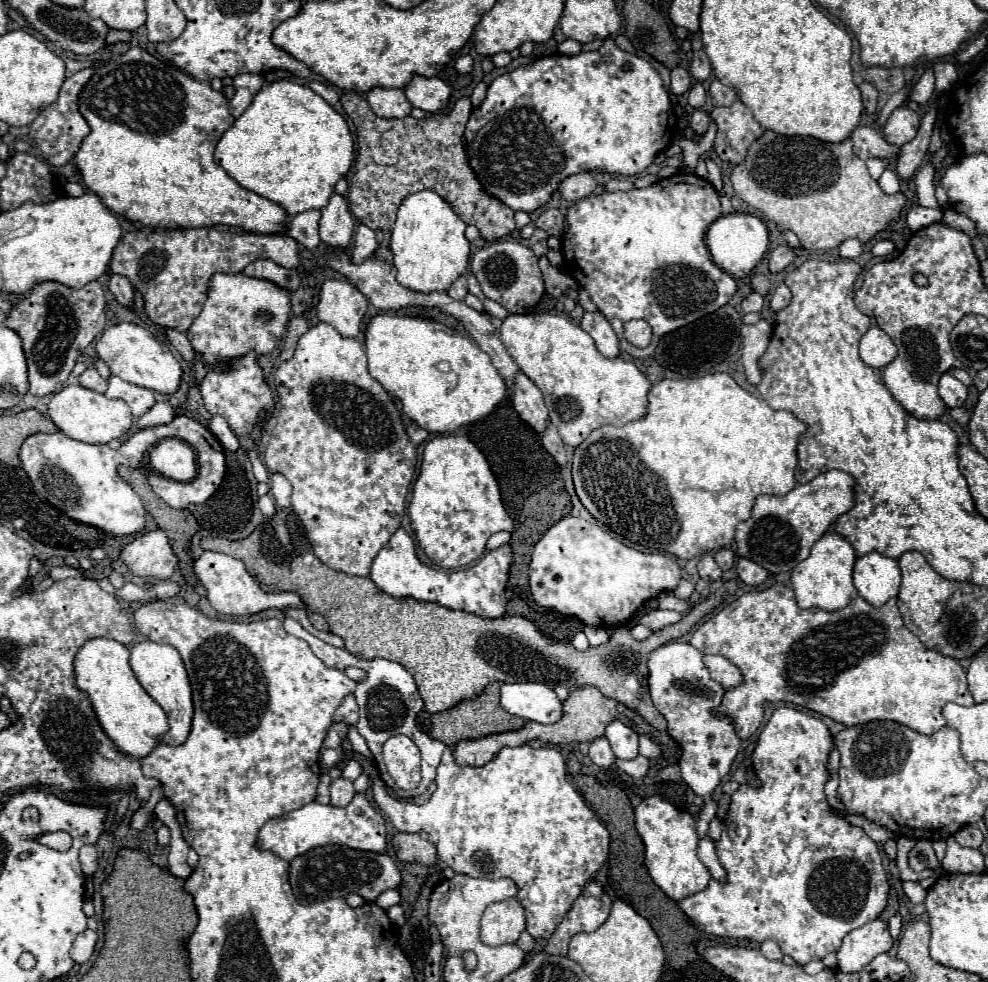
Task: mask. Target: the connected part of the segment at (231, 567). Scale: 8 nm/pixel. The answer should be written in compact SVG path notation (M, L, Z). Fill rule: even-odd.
M205 550L195 562L193 562L193 572L197 580L205 586L207 590L207 600L211 606L221 612L221 614L233 614L233 616L249 616L257 614L267 608L287 608L287 606L299 606L305 608L301 598L293 592L277 592L277 594L267 594L259 588L255 578L245 570L243 562L237 558L231 558L227 554L219 552L209 552Z

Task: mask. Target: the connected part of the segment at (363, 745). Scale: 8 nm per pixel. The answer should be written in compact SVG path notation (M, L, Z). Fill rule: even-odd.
M351 725L349 727L347 737L355 752L363 754L363 756L367 756L367 758L371 758L371 760L373 760L373 756L371 756L371 751L369 750L365 739L357 732L355 726Z

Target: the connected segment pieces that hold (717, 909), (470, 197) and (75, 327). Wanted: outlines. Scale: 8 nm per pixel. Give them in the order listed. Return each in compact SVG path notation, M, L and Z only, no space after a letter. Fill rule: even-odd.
M789 706L773 712L753 750L753 770L761 784L756 788L739 786L731 796L725 828L717 842L717 856L727 878L723 884L711 884L679 902L679 908L701 932L717 938L745 938L759 944L775 940L783 954L803 966L811 960L821 960L829 952L837 952L845 934L883 912L889 882L881 866L880 849L861 828L831 814L825 800L823 786L829 778L829 752L831 734L819 718Z
M345 92L341 96L341 104L343 110L351 116L351 120L355 122L357 128L357 144L359 144L359 154L357 154L357 162L355 162L355 174L351 176L351 186L349 186L349 208L355 214L355 218L369 226L371 230L383 230L389 232L393 228L395 222L395 214L399 204L421 190L433 190L437 192L445 202L451 204L451 208L455 210L455 214L465 222L475 226L481 232L481 238L485 242L495 242L501 240L505 236L509 236L515 230L515 220L513 220L513 210L507 208L505 204L501 204L497 198L489 196L483 192L479 180L475 178L473 170L467 164L467 154L465 154L465 146L463 146L463 132L465 132L465 124L471 116L471 98L459 98L453 108L445 114L431 114L425 116L423 120L415 120L413 116L405 116L405 118L379 118L375 116L375 112L371 112L367 100L361 94L355 92Z
M45 282L23 296L9 312L5 326L15 330L23 340L29 364L29 392L35 396L57 392L73 370L79 354L103 332L105 324L105 294L97 282L89 282L79 290L57 282Z

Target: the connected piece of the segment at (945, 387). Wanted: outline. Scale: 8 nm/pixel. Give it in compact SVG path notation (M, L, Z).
M945 372L939 380L939 396L949 408L961 407L967 398L967 386L961 384L953 374Z

